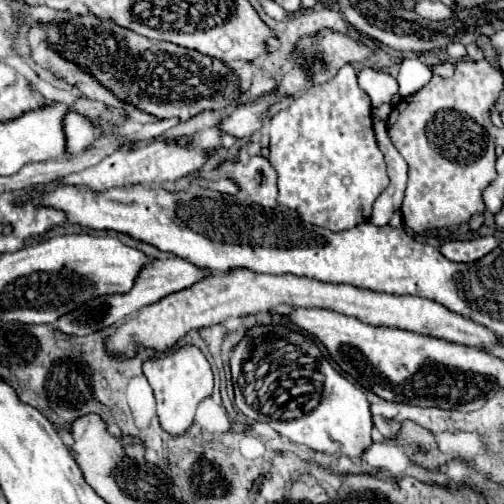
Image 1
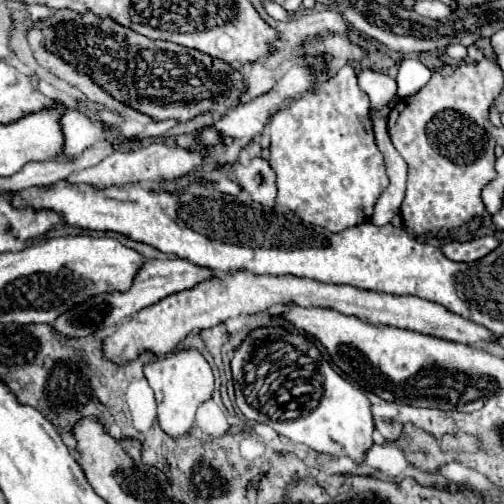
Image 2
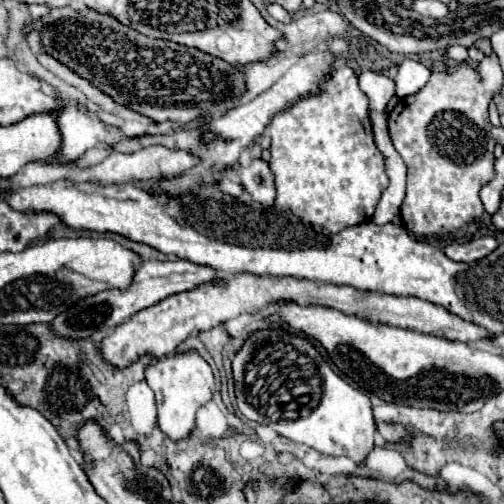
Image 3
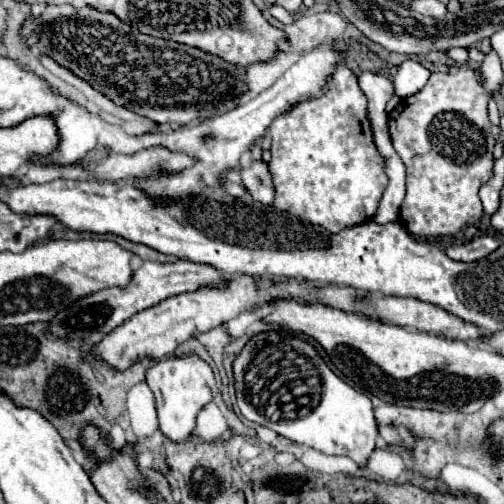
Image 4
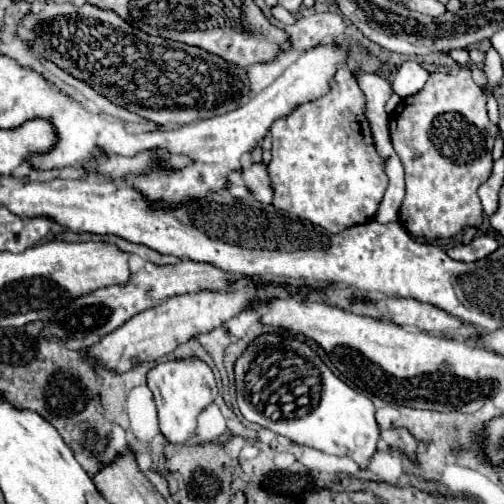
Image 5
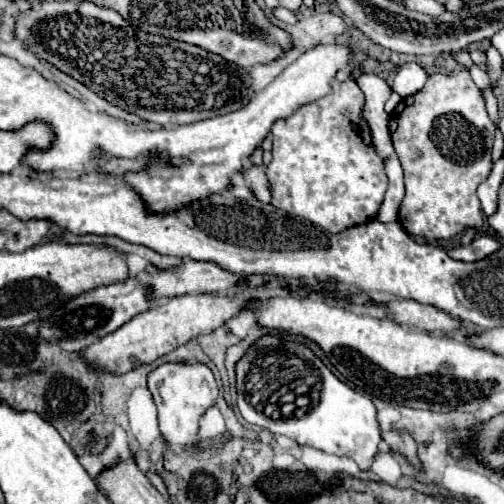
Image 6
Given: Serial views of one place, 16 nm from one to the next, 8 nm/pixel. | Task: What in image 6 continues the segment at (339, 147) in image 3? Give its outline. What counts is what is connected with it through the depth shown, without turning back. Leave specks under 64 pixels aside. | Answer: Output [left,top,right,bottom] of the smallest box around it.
[266,68,388,234]

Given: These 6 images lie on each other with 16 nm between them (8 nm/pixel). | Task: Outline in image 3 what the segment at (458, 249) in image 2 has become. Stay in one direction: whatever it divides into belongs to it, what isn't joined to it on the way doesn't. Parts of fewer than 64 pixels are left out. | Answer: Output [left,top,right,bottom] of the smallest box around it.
[444,236,498,262]

